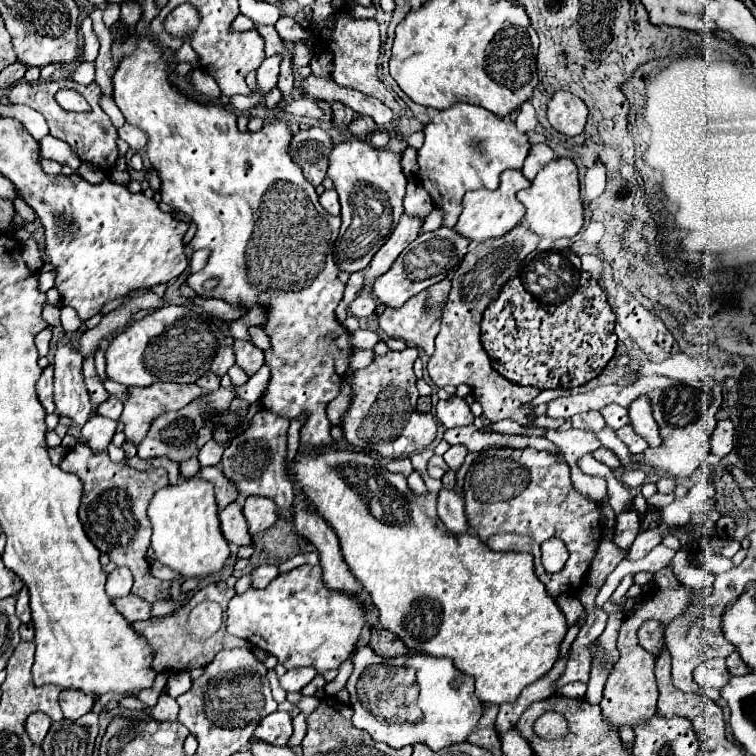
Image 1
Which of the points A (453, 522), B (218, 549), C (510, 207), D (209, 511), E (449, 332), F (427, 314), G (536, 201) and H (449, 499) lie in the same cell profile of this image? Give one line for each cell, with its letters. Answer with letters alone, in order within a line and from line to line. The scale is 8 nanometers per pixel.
A H
B D
C
E
F
G

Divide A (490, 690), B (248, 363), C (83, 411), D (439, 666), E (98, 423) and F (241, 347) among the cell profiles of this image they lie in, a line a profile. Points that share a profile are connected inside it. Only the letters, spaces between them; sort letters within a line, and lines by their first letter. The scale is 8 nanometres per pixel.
A
B F
C
D
E

